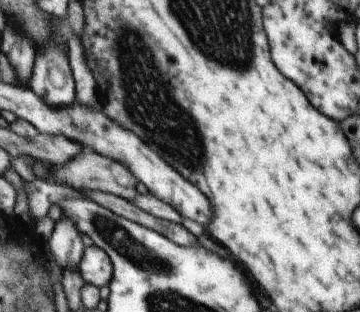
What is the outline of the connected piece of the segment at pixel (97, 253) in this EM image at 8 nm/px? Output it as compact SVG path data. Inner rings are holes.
M91 245L84 253L80 272L86 283L95 284L100 289L102 286L110 285L114 277L114 264L104 250L96 245Z

